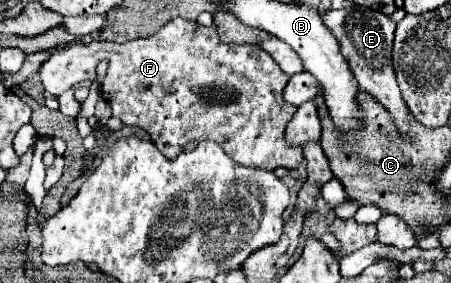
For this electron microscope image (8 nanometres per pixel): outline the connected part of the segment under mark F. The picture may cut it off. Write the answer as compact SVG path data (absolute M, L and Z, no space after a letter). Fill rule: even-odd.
M174 17L158 33L150 37L140 37L128 43L102 43L92 41L90 45L70 45L58 49L40 67L42 85L50 95L62 95L70 87L84 81L98 81L102 99L112 107L112 115L124 125L136 125L144 129L152 143L164 153L164 157L174 159L190 141L214 141L218 143L238 165L274 171L278 167L296 169L302 163L302 147L286 145L284 129L286 123L296 113L296 107L284 101L284 87L290 79L268 53L258 49L258 45L236 45L222 43L214 27L204 27L196 21L186 21ZM106 59L106 77L100 79L96 73L98 63Z

